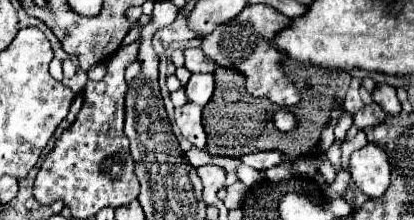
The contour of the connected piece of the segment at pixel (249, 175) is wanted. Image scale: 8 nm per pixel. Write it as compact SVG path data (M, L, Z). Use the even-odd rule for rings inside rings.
M243 163L237 165L237 171L235 171L235 173L237 173L239 181L243 181L243 185L247 185L247 187L251 187L251 185L255 185L257 181L263 179L263 173L261 173L261 171L255 171L255 169L251 169L251 167L243 165Z

